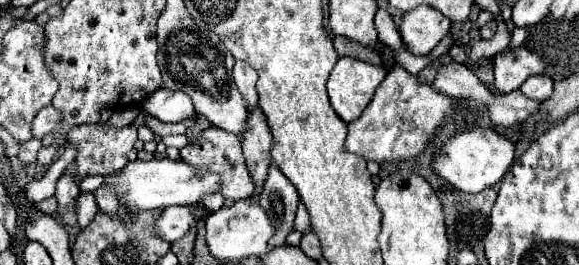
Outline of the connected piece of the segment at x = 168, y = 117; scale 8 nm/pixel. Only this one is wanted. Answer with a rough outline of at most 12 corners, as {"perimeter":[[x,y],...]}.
{"perimeter":[[161,89],[141,103],[163,123],[195,115],[189,95]]}

